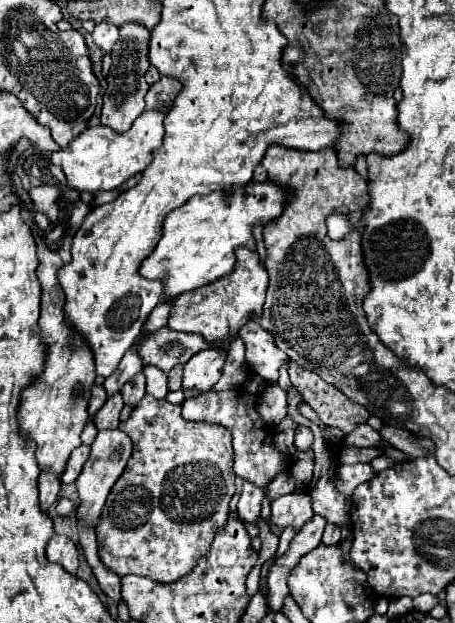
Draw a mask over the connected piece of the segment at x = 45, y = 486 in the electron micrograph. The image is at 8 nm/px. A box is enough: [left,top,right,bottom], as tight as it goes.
[39,472,61,512]

